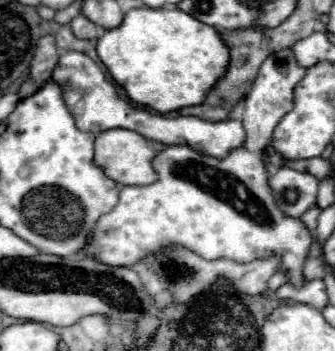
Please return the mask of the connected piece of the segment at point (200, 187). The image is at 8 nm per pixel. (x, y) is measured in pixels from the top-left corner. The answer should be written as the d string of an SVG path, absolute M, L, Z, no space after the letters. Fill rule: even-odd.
M282 48L274 54L270 54L262 62L258 76L256 76L256 80L246 96L246 102L244 102L242 122L246 128L246 144L242 148L232 150L224 160L198 154L196 150L192 150L188 146L164 148L162 152L158 152L152 158L152 168L158 174L156 182L152 182L148 186L120 188L118 206L112 212L98 218L92 232L88 234L88 242L78 250L78 254L92 256L106 266L132 268L146 256L152 256L164 248L174 248L174 246L184 246L184 248L200 254L206 260L228 258L228 260L236 260L236 262L252 262L258 258L268 258L276 252L282 256L280 270L288 274L288 282L292 286L304 284L306 280L302 276L302 268L304 268L304 260L308 256L308 248L312 246L312 232L298 218L292 220L276 208L276 202L272 200L272 192L268 188L268 172L262 162L264 148L268 146L272 130L282 120L282 116L292 110L292 102L294 102L292 90L304 78L304 74L306 74L306 68L298 66L292 48Z

